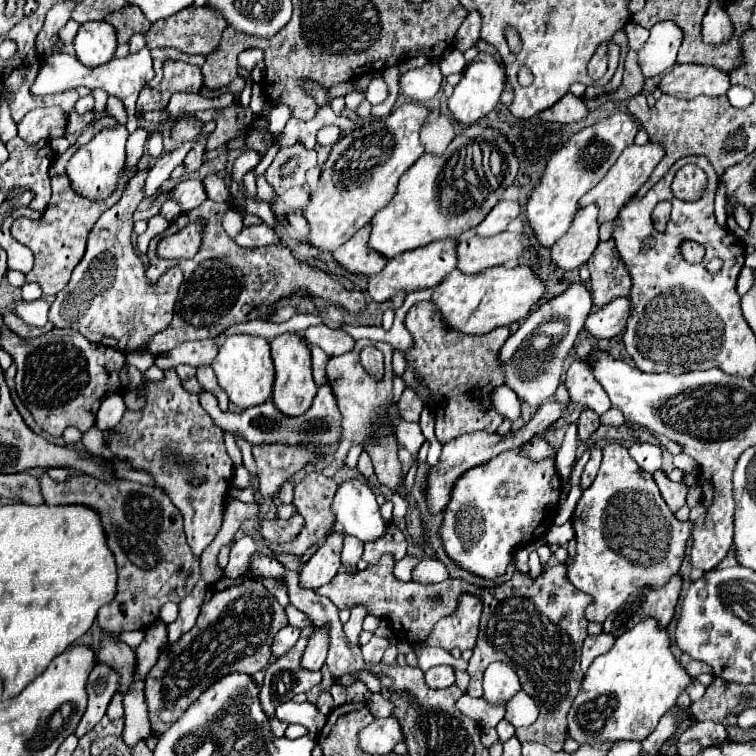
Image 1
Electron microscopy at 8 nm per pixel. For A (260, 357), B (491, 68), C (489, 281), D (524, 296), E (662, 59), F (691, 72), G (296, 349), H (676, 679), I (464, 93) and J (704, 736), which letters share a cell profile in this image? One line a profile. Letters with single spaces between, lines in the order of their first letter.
A
B I
C D
E
F
G
H
J

